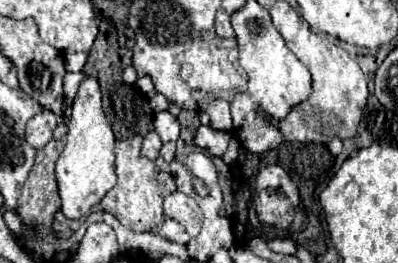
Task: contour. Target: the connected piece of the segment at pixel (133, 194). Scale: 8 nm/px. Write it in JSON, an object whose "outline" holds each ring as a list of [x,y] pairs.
{"outline":[[[132,136],[124,140],[116,140],[116,176],[118,184],[104,196],[102,210],[114,214],[126,228],[134,232],[150,232],[156,230],[158,222],[164,218],[162,214],[162,194],[156,182],[156,166],[152,160],[140,154],[142,136]]]}

